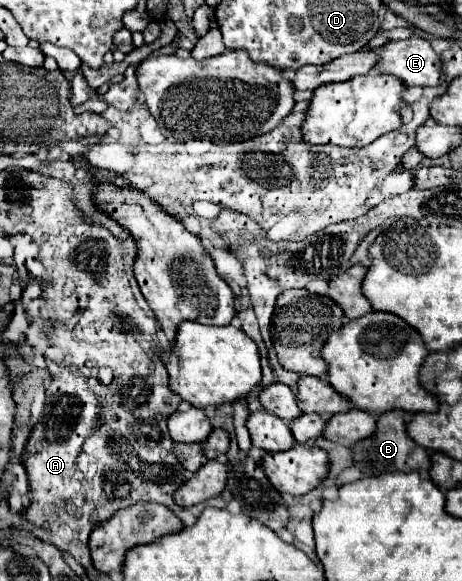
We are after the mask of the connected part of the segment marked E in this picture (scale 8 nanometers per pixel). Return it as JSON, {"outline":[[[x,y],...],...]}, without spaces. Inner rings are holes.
{"outline":[[[411,35],[405,41],[385,43],[379,49],[375,69],[395,75],[407,87],[437,87],[445,81],[439,55],[431,49],[431,43],[419,35]]]}

